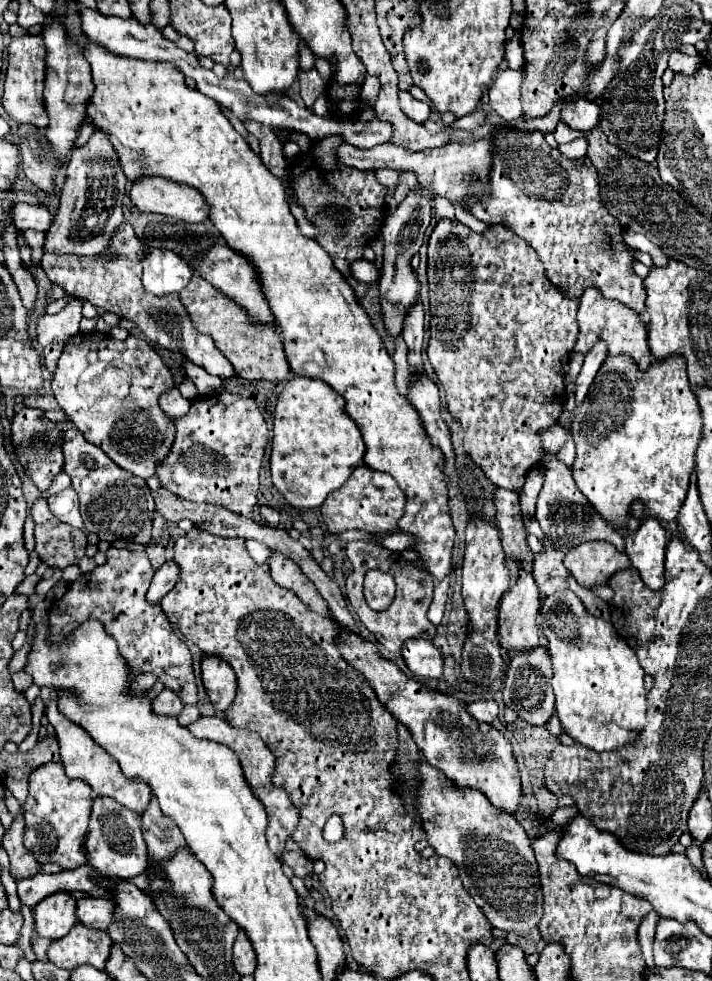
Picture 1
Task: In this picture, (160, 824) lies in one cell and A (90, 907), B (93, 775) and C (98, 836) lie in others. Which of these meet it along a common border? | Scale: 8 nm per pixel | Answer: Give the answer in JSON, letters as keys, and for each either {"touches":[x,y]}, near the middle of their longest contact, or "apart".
{"A":"apart","B":{"touches":[147,804]},"C":{"touches":[143,838]}}

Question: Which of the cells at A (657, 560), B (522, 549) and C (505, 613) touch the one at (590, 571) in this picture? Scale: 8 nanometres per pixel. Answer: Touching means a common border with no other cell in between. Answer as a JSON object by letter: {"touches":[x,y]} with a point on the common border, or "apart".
{"A":{"touches":[629,559]},"B":"apart","C":"apart"}

